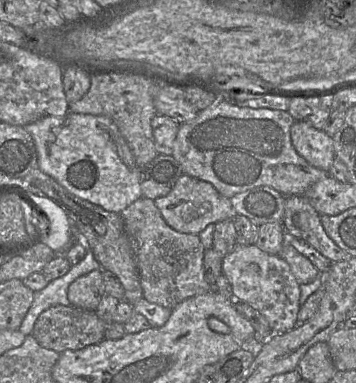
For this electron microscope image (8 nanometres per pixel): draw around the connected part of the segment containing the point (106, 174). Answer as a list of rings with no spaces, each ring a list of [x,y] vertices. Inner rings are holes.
[[[68,111],[62,117],[44,116],[23,127],[33,138],[41,171],[76,196],[116,213],[142,197],[140,168],[110,118]]]

